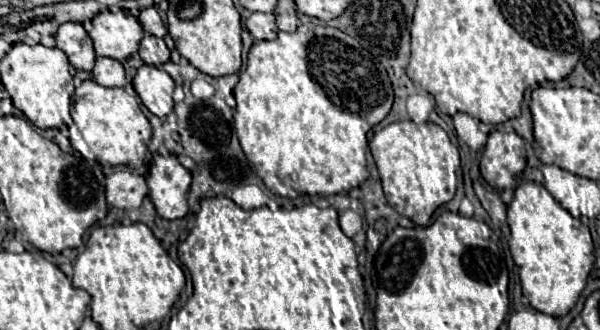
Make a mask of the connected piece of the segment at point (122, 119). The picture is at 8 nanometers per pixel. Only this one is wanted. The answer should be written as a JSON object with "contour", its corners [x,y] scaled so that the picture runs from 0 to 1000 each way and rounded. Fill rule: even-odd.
{"contour":[[[155,242],[135,248],[122,285],[118,358],[122,373],[115,385],[115,421],[103,415],[97,391],[58,394],[72,415],[92,427],[108,464],[122,467],[123,452],[140,482],[160,488],[172,503],[208,497],[232,509],[238,497],[245,442],[252,430],[252,376],[235,339],[232,303],[212,285],[205,267],[175,267]]]}

